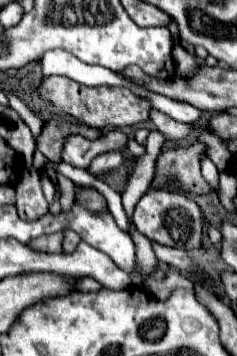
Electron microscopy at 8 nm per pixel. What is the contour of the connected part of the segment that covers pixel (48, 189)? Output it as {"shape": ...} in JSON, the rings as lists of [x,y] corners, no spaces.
{"shape":[[[39,170],[39,174],[41,177],[42,190],[43,190],[44,196],[48,201],[48,203],[52,204],[54,201],[55,188],[52,185],[50,178],[44,171]]]}

